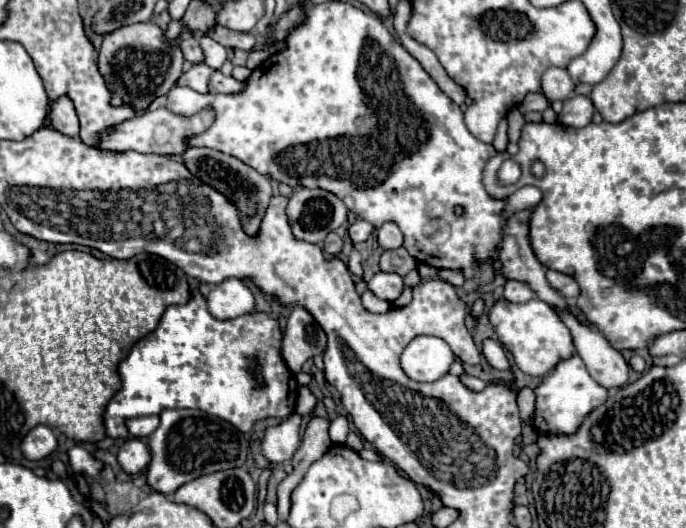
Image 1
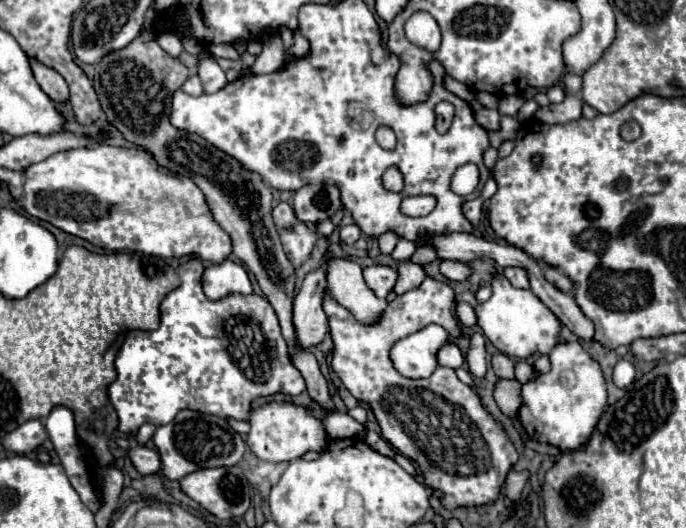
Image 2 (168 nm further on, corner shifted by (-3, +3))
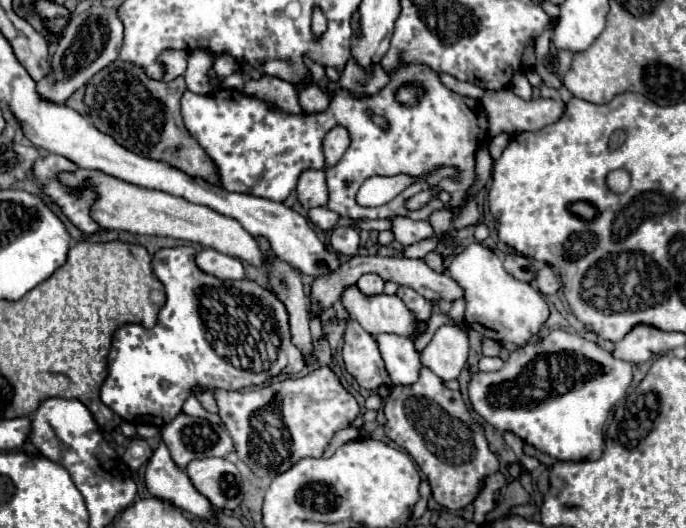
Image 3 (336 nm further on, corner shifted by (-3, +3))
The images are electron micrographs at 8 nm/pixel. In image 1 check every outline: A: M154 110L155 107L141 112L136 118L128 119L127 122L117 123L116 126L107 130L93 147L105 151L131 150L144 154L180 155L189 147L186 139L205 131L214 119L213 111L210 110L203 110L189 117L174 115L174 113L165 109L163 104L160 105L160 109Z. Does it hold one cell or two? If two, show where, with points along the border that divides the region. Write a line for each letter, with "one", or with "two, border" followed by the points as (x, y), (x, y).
A: one

